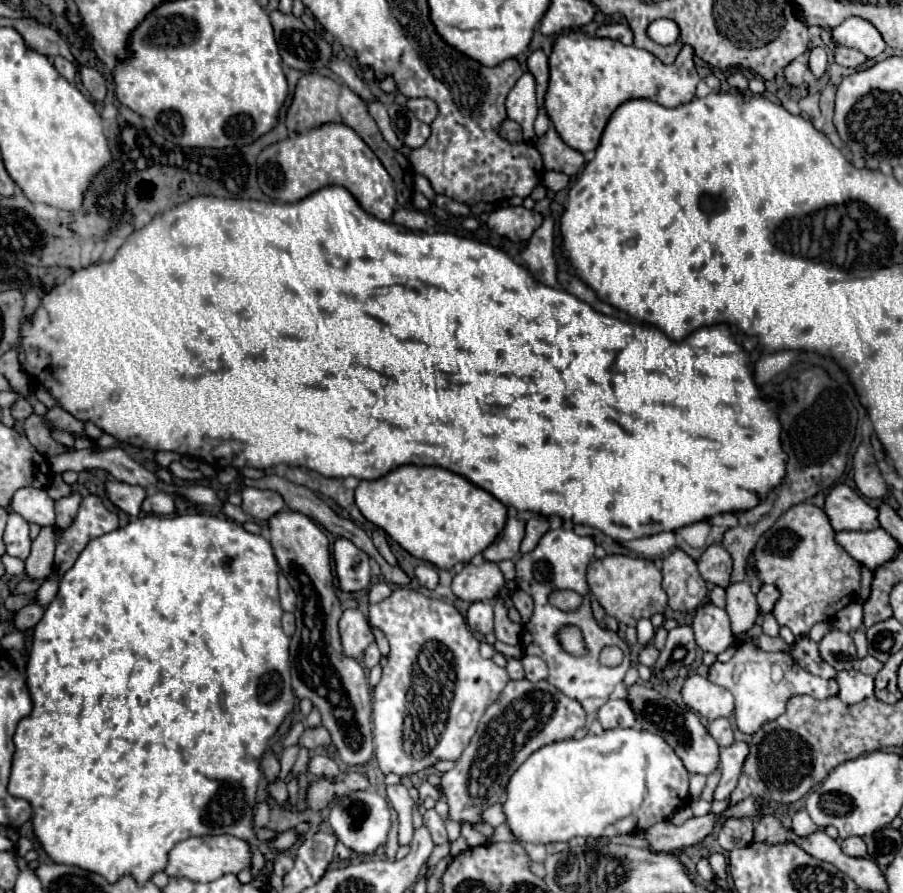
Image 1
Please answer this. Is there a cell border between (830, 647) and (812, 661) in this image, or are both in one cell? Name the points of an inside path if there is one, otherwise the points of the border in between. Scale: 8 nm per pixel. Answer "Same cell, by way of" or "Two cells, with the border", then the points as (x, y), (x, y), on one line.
Two cells, with the border (819, 643), (821, 658), (823, 658), (825, 662), (828, 662), (831, 666), (833, 666), (833, 668), (835, 668), (835, 670), (838, 671)

